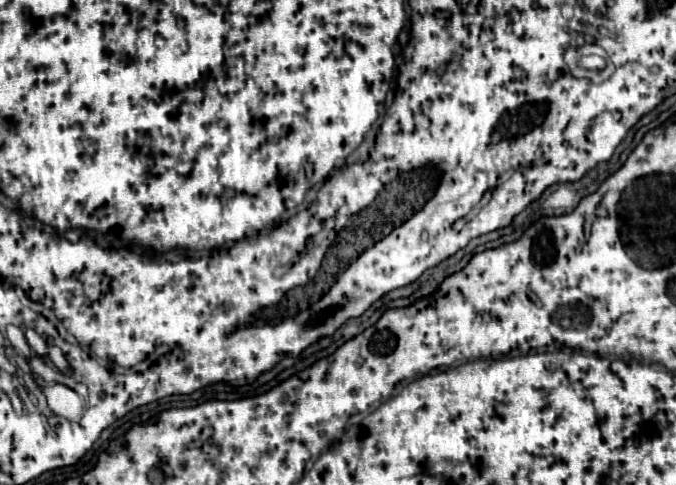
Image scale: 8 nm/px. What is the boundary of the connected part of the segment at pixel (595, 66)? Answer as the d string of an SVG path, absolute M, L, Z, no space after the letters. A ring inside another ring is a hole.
M589 55L589 57L581 57L579 65L581 65L581 67L585 67L585 69L603 71L603 69L605 69L605 65L607 65L607 59L605 59L605 57L597 57L597 55Z

